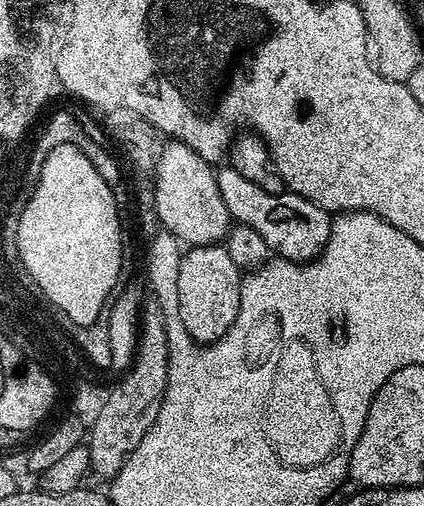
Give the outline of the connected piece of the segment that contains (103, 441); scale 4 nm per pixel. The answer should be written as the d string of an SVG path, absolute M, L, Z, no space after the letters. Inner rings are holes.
M153 301L146 302L140 314L140 329L138 331L137 350L134 362L128 371L120 378L116 386L113 385L109 400L100 412L98 420L89 427L87 446L90 451L90 461L94 474L112 480L124 464L128 461L141 439L148 433L149 428L156 422L157 412L164 401L165 387L168 383L168 331L165 330L165 321L162 309Z

